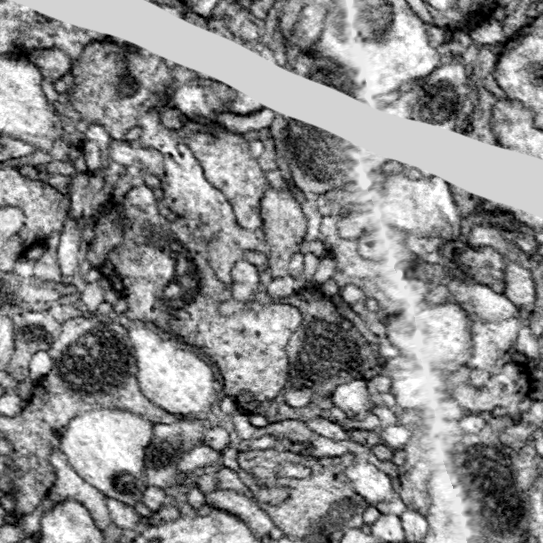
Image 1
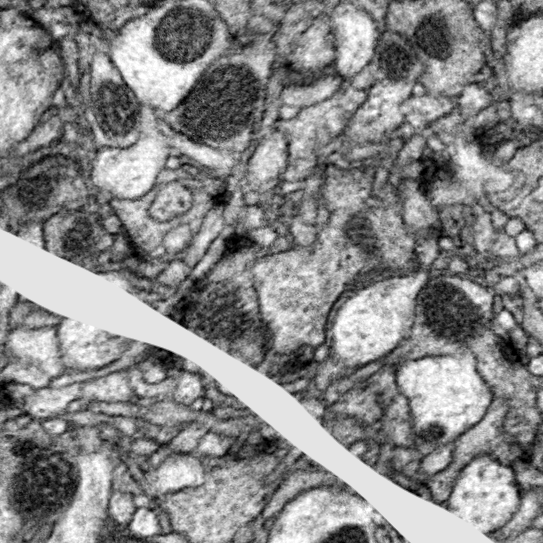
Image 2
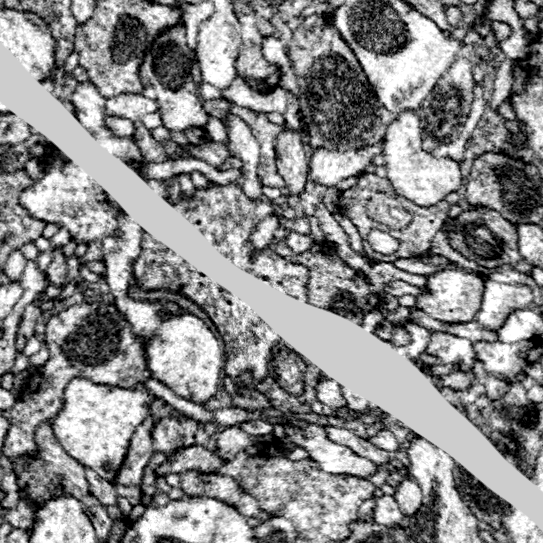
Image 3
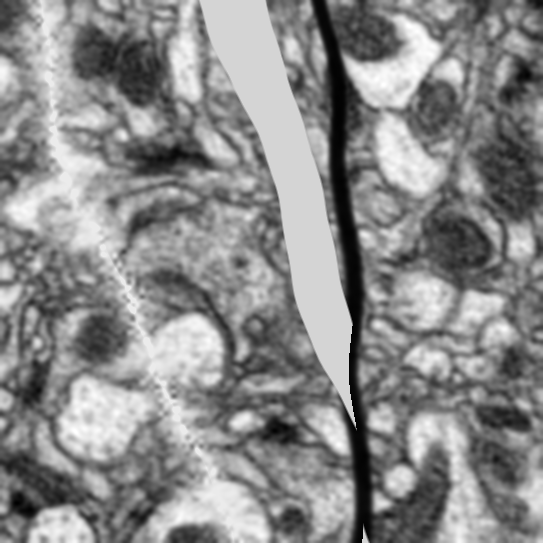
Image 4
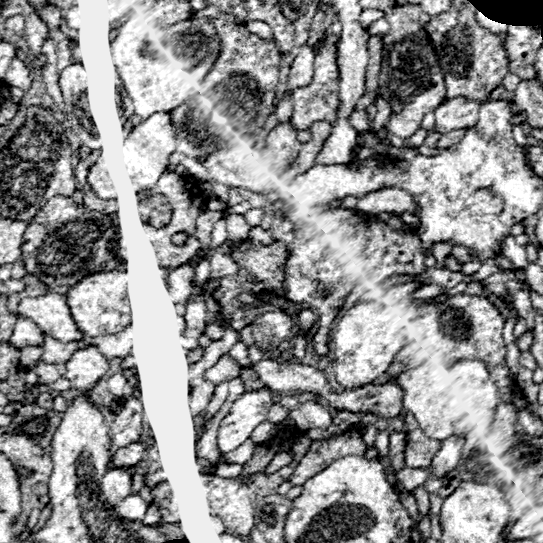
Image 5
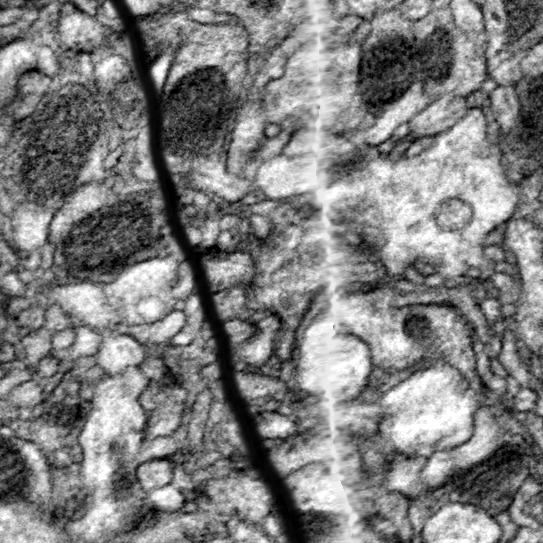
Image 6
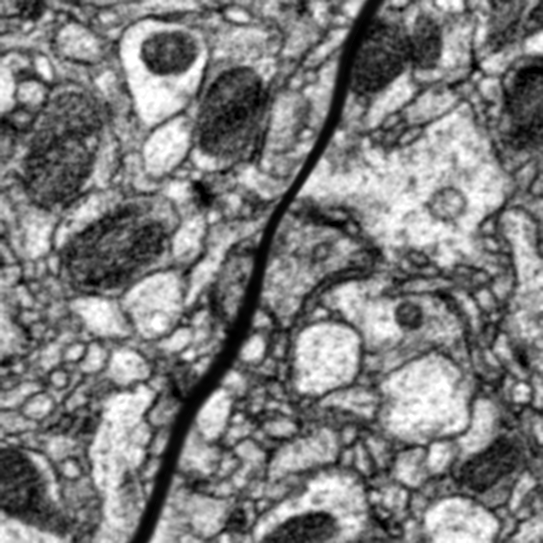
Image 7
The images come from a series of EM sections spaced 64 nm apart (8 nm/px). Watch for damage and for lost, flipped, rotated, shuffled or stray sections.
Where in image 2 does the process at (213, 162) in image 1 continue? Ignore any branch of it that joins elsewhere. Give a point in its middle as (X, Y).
(336, 112)

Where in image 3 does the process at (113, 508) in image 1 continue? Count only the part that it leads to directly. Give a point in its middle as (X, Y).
(106, 493)

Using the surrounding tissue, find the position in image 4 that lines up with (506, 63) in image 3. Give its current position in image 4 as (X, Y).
(501, 60)

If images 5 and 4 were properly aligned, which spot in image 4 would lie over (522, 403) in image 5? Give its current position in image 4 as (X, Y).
(27, 413)

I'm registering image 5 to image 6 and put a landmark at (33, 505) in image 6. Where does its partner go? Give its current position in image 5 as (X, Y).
(5, 513)

